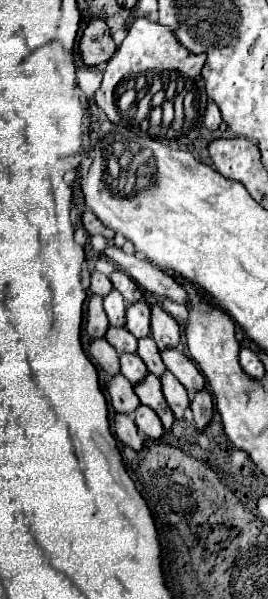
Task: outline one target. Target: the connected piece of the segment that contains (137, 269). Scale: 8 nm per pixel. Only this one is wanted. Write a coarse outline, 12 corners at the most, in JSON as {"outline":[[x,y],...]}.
{"outline":[[107,246],[105,256],[143,290],[189,304],[173,276],[149,260]]}

